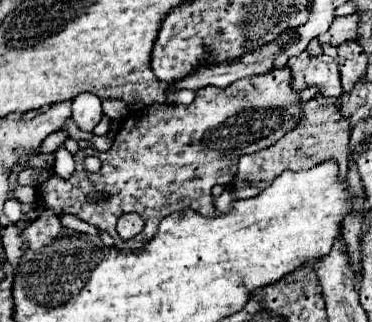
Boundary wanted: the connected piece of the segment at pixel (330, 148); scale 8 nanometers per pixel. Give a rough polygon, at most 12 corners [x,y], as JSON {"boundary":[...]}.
{"boundary":[[304,103],[304,119],[276,145],[240,157],[232,203],[268,187],[282,171],[336,159],[348,173],[350,121],[332,103]]}

